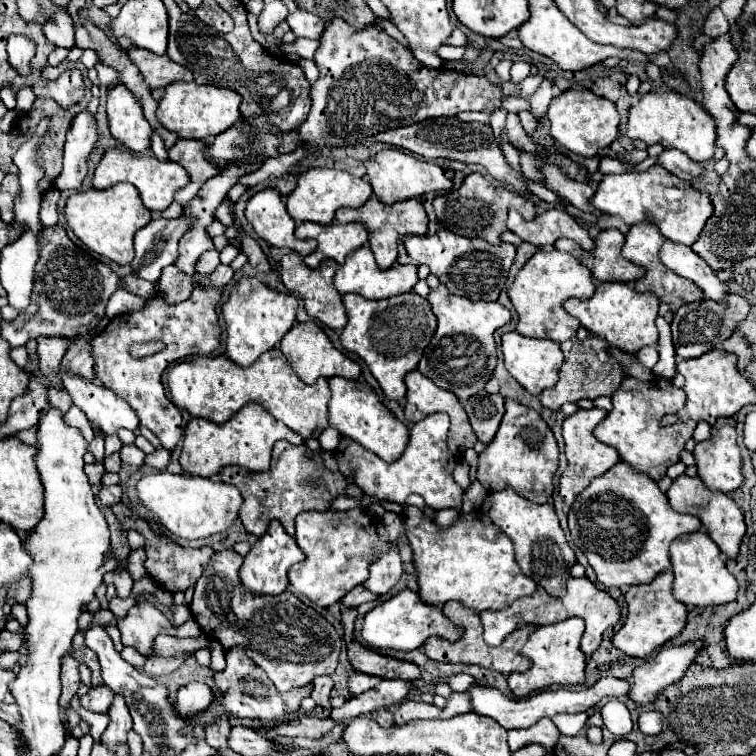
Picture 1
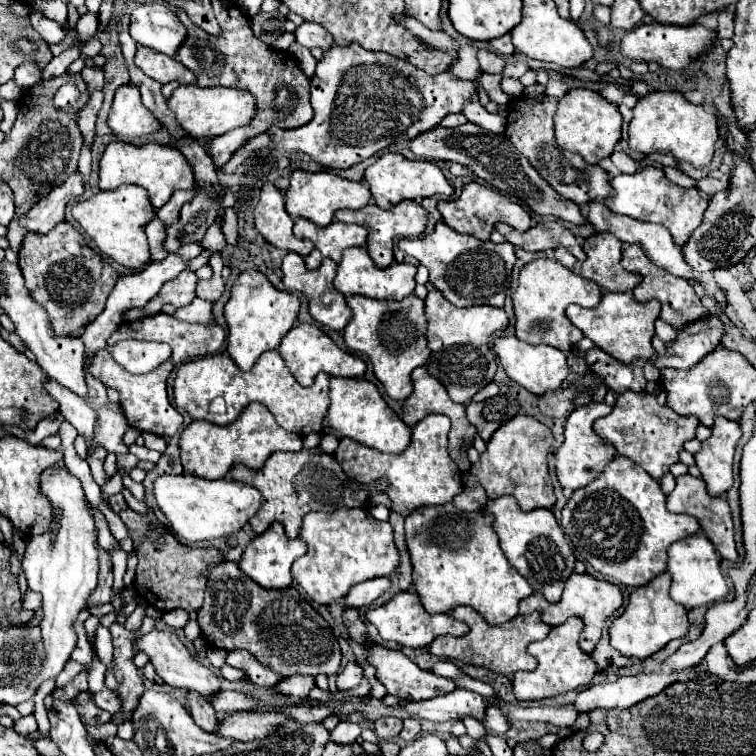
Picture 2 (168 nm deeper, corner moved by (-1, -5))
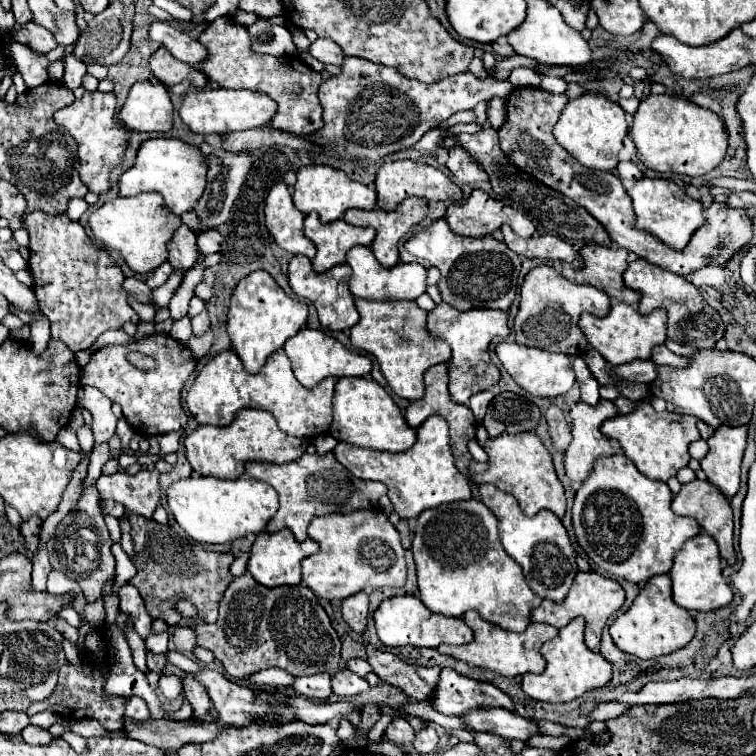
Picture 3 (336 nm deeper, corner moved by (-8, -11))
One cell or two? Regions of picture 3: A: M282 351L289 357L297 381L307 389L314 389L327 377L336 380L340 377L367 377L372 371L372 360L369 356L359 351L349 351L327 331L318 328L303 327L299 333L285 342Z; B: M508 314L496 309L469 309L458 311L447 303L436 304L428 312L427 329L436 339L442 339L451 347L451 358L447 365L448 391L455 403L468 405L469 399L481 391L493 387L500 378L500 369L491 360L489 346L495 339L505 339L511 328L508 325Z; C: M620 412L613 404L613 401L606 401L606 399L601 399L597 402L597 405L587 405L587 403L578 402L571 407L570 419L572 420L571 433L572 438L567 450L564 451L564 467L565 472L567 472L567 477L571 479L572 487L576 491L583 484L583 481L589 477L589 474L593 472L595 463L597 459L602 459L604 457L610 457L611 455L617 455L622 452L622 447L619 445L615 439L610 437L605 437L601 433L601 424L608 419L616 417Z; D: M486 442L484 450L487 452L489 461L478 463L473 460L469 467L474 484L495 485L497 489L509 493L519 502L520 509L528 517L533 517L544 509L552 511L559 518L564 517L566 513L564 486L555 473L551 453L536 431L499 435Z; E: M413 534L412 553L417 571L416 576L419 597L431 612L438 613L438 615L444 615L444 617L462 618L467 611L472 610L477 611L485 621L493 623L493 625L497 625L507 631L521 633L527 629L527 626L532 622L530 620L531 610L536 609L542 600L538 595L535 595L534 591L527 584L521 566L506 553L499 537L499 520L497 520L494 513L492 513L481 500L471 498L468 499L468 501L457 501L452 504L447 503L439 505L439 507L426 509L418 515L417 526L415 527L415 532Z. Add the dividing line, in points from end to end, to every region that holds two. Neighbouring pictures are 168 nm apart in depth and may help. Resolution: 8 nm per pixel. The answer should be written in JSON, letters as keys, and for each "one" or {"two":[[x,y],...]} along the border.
{"A":"one","B":"one","C":"one","D":"one","E":"one"}

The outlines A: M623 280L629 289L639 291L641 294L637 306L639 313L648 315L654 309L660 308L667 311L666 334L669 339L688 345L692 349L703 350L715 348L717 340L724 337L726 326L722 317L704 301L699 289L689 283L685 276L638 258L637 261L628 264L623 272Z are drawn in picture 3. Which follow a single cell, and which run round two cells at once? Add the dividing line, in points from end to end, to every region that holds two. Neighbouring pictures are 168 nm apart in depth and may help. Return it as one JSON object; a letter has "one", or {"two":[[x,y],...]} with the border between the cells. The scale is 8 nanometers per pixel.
{"A":"one"}

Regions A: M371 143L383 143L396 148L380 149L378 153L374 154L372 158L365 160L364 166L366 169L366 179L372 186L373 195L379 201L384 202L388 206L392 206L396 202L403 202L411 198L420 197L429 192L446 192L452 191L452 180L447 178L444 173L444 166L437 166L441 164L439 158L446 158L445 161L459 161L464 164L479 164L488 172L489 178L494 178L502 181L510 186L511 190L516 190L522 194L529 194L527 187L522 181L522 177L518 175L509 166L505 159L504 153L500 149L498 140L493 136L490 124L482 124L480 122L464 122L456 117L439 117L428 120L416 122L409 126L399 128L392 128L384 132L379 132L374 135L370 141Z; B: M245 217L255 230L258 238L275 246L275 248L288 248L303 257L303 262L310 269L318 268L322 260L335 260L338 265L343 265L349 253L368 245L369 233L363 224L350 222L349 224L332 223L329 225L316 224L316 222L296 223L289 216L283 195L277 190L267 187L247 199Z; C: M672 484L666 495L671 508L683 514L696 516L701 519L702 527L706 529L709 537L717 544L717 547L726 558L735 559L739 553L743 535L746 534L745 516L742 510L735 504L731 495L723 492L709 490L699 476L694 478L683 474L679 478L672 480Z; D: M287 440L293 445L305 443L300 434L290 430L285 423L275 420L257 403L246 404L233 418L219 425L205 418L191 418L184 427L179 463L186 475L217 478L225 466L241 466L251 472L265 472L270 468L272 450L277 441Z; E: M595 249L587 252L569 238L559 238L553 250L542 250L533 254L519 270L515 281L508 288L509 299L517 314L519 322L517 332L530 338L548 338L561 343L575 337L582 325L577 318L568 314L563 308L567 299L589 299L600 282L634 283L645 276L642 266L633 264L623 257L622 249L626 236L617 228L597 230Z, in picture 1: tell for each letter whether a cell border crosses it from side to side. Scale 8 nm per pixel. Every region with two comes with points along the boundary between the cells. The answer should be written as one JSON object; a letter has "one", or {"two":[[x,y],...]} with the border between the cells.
{"A":{"two":[[396,148],[403,148],[424,158],[437,160]]},"B":{"two":[[297,224],[293,233],[298,238],[313,238],[316,241],[315,249],[303,257]]},"C":"one","D":"one","E":{"two":[[554,248],[566,251],[582,263],[596,282]]}}

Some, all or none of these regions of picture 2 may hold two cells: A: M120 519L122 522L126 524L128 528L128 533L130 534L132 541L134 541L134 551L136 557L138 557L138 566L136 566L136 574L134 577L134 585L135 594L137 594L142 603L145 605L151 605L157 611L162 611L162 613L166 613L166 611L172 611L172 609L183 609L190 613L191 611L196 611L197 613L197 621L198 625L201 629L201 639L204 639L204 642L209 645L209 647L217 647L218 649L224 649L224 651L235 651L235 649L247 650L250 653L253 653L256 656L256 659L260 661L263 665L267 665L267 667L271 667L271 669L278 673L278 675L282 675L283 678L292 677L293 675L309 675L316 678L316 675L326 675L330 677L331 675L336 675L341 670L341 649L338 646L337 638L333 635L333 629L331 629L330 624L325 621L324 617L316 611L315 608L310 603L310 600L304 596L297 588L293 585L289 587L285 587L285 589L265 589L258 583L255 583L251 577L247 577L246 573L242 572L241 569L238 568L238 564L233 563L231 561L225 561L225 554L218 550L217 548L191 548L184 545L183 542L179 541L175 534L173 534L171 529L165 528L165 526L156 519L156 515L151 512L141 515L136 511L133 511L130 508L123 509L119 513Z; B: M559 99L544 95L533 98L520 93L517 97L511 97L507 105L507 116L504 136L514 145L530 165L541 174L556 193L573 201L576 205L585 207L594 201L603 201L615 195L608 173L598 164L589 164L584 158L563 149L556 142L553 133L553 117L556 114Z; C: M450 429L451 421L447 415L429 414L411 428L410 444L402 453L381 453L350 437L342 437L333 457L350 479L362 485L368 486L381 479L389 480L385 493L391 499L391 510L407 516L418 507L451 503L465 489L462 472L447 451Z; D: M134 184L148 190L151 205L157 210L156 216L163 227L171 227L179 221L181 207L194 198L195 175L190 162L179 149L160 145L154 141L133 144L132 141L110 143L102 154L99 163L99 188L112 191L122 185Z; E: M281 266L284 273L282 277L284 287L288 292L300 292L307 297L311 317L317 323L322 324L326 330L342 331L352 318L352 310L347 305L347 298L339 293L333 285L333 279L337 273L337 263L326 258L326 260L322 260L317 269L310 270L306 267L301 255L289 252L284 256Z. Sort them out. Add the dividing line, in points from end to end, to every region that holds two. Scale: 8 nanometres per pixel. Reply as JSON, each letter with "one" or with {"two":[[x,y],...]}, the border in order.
{"A":{"two":[[224,561],[221,560],[210,570],[204,589],[204,600],[198,611]]},"B":"one","C":"one","D":{"two":[[194,190],[176,190],[157,210]]},"E":"one"}

